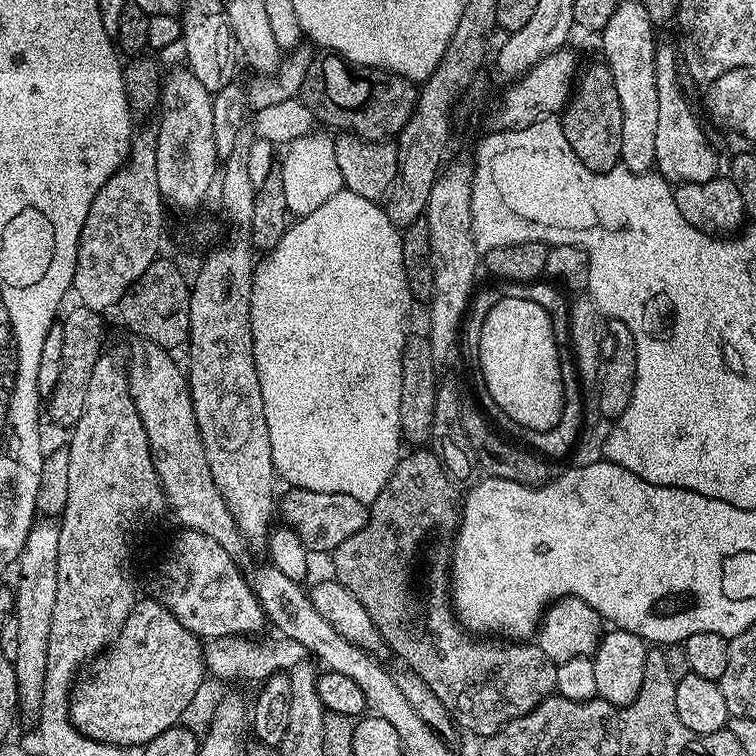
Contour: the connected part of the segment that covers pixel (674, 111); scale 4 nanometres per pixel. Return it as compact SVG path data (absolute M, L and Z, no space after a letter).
M661 43L656 49L656 57L654 58L654 74L658 86L658 127L654 141L654 158L656 159L654 168L659 175L673 185L685 184L686 182L710 182L721 171L720 160L716 157L716 152L712 149L712 144L708 141L708 136L704 133L704 128L700 125L695 110L688 105L688 96L684 93L683 86L680 85L676 64L678 68L677 49L675 52L670 45Z

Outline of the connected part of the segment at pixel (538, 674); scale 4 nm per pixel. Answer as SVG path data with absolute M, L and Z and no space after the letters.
M412 450L409 456L408 453L401 455L399 462L396 464L395 472L393 472L384 489L378 494L378 498L368 509L366 526L362 526L362 530L358 530L358 534L350 534L350 538L346 538L346 542L342 542L342 546L338 546L330 554L330 560L332 560L333 566L336 567L334 576L335 579L339 580L343 588L350 590L350 594L354 594L354 598L358 598L358 602L362 602L362 606L366 606L374 626L380 631L383 643L387 647L389 644L409 664L407 667L420 676L422 682L434 692L438 701L442 702L442 706L446 708L452 720L459 727L461 724L466 731L473 732L477 738L492 736L502 726L506 726L506 722L510 722L514 718L522 718L522 714L530 714L530 710L534 710L534 706L538 706L547 696L551 696L556 692L557 665L550 658L546 658L546 654L540 649L539 643L493 642L488 638L477 638L475 635L469 634L464 625L457 620L452 607L452 594L450 591L450 553L456 539L456 532L460 528L462 496L461 493L456 493L455 486L457 487L457 485L454 483L453 477L448 475L443 459L435 451L432 451L433 453L420 451L424 450Z

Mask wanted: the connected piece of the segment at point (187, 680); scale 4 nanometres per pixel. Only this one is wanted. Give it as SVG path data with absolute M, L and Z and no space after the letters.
M154 598L137 599L132 613L126 618L122 630L110 647L95 661L96 669L89 680L81 679L72 689L72 699L68 701L68 713L72 724L84 736L103 744L131 750L132 747L149 744L158 734L177 727L180 715L192 704L192 699L200 692L200 683L206 677L204 667L204 644L166 606Z

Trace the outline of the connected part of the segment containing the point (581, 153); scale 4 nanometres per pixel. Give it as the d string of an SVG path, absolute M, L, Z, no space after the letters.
M592 64L581 71L578 83L559 117L566 142L578 159L592 172L611 172L620 164L622 154L622 106L618 103L618 90L614 90L614 78L608 65Z

